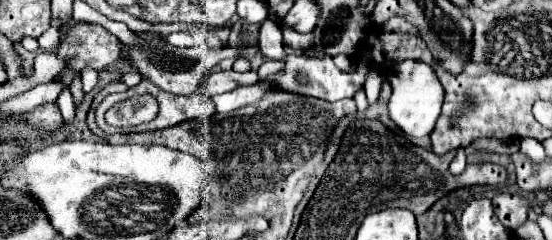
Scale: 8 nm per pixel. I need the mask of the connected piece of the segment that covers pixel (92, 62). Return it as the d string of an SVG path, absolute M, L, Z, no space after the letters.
M78 22L70 26L56 48L56 56L66 62L66 68L78 74L84 68L104 70L122 54L120 40L100 24Z

